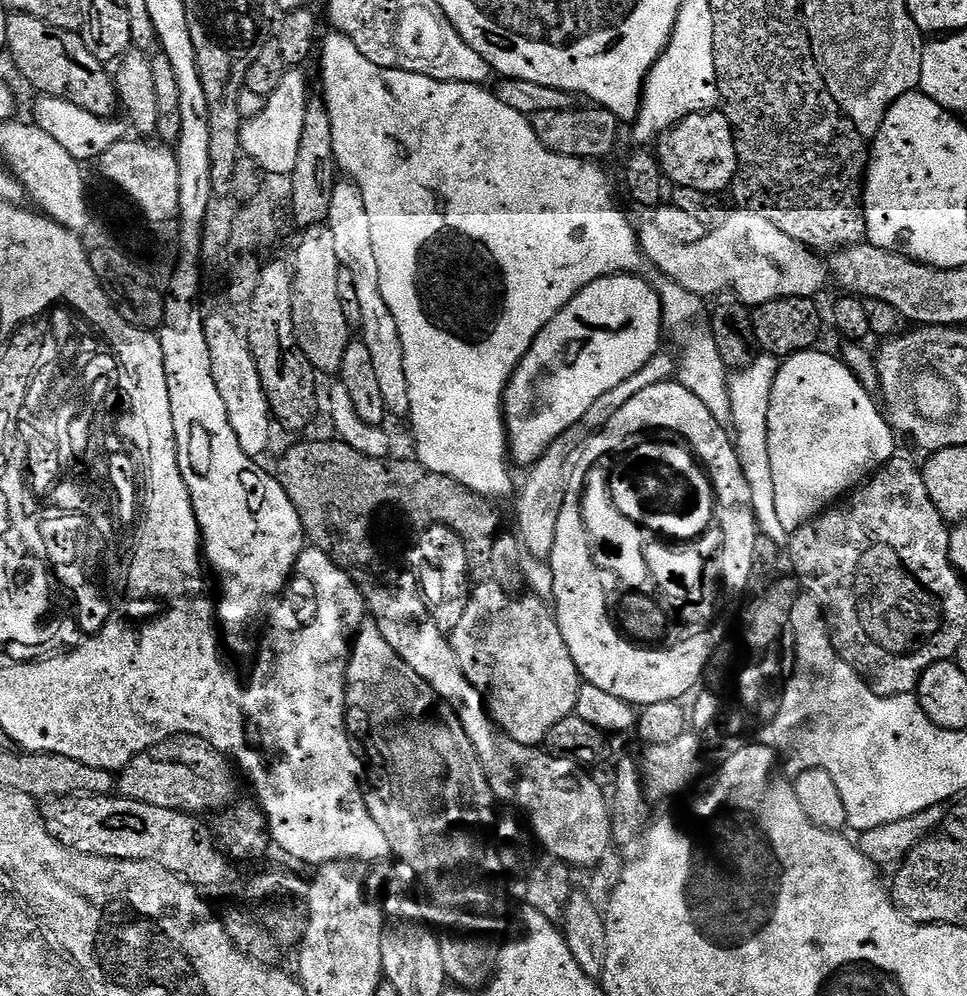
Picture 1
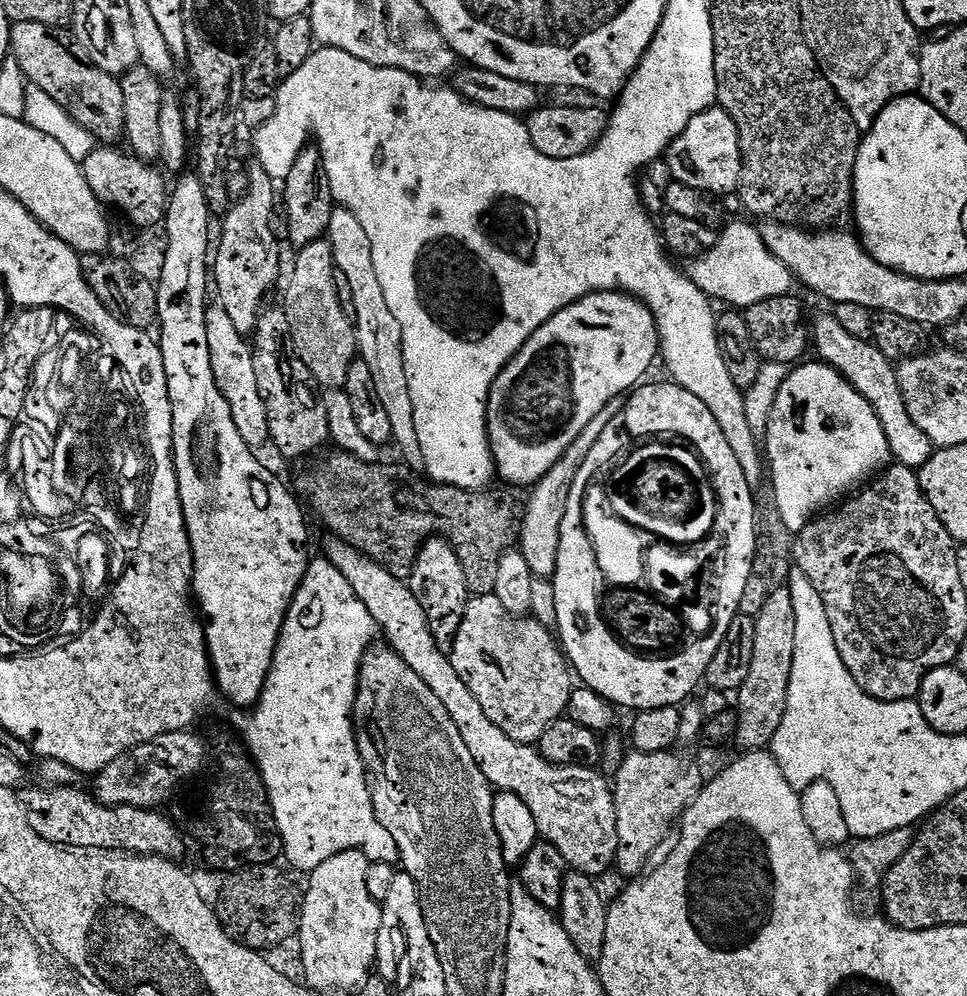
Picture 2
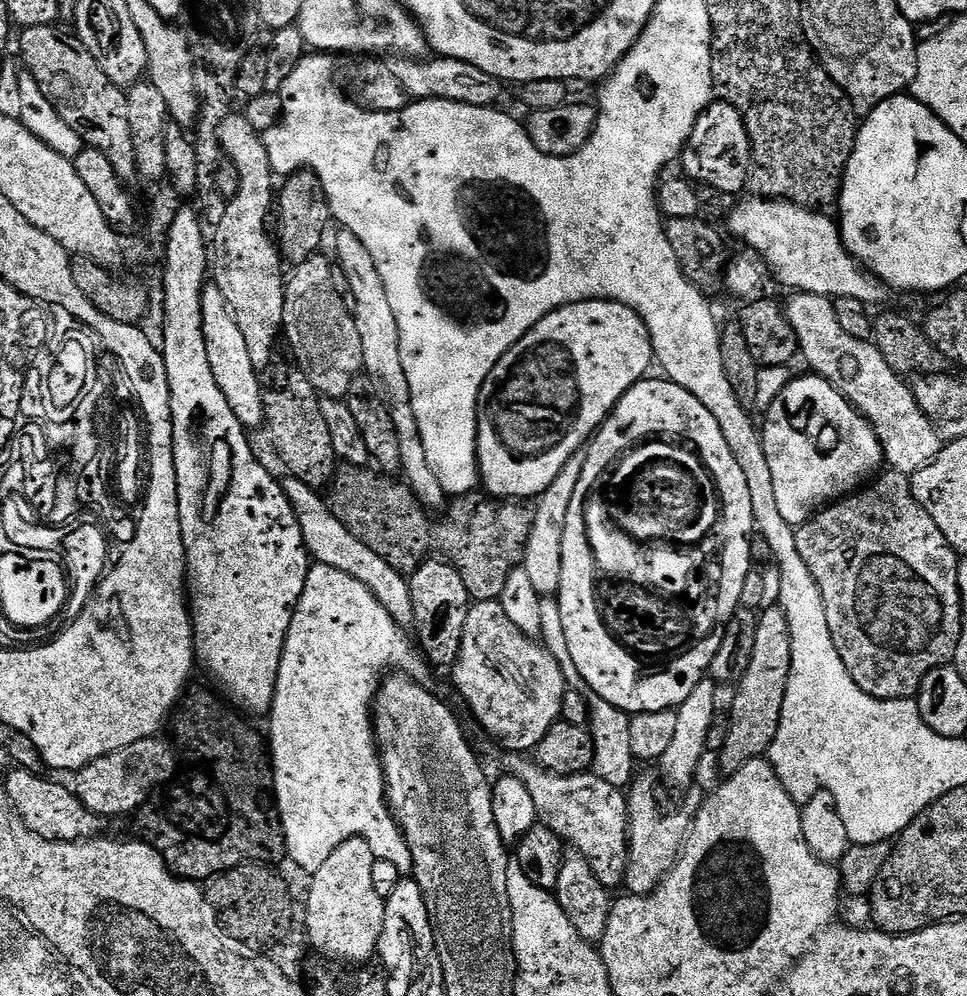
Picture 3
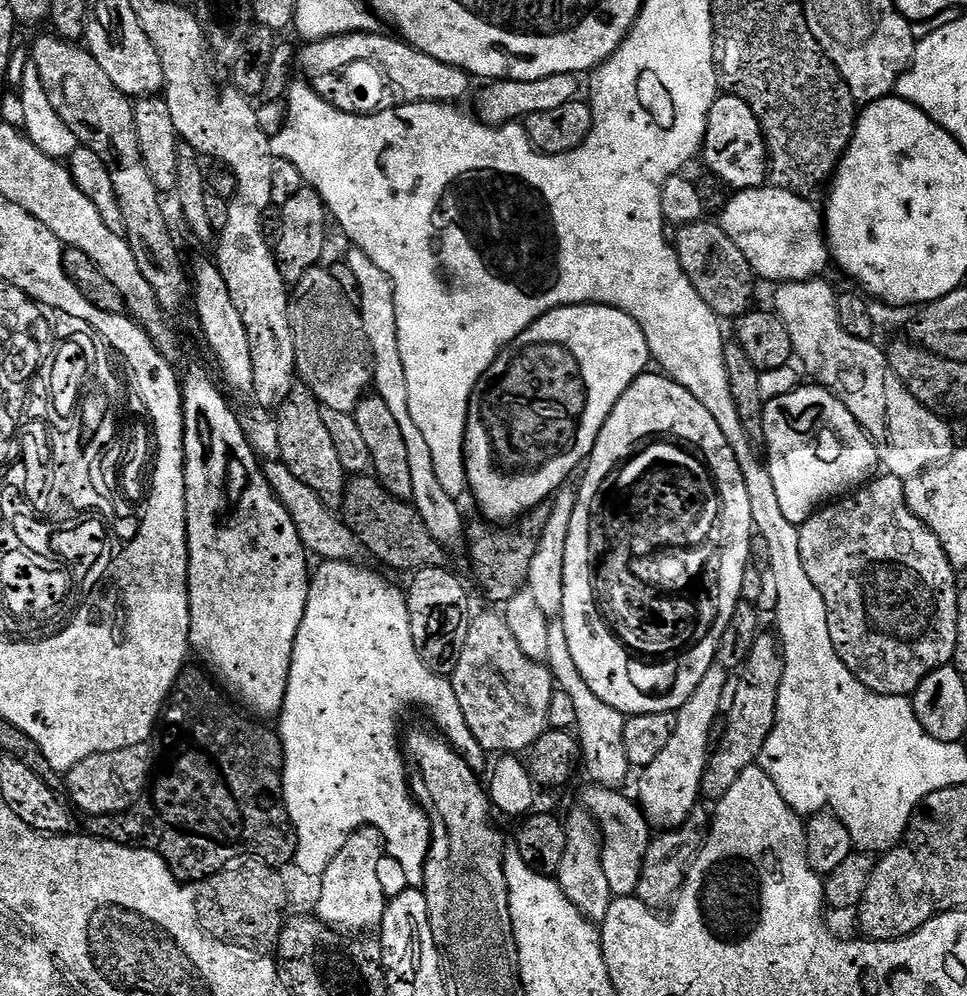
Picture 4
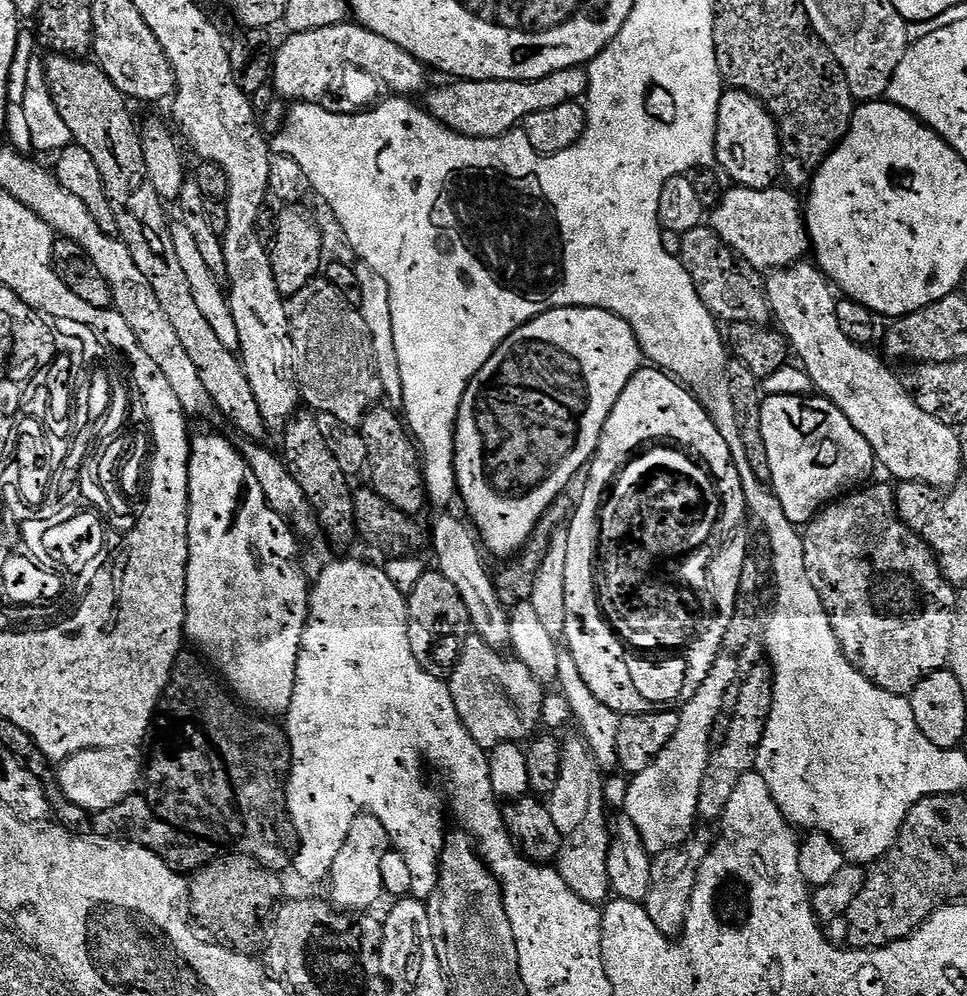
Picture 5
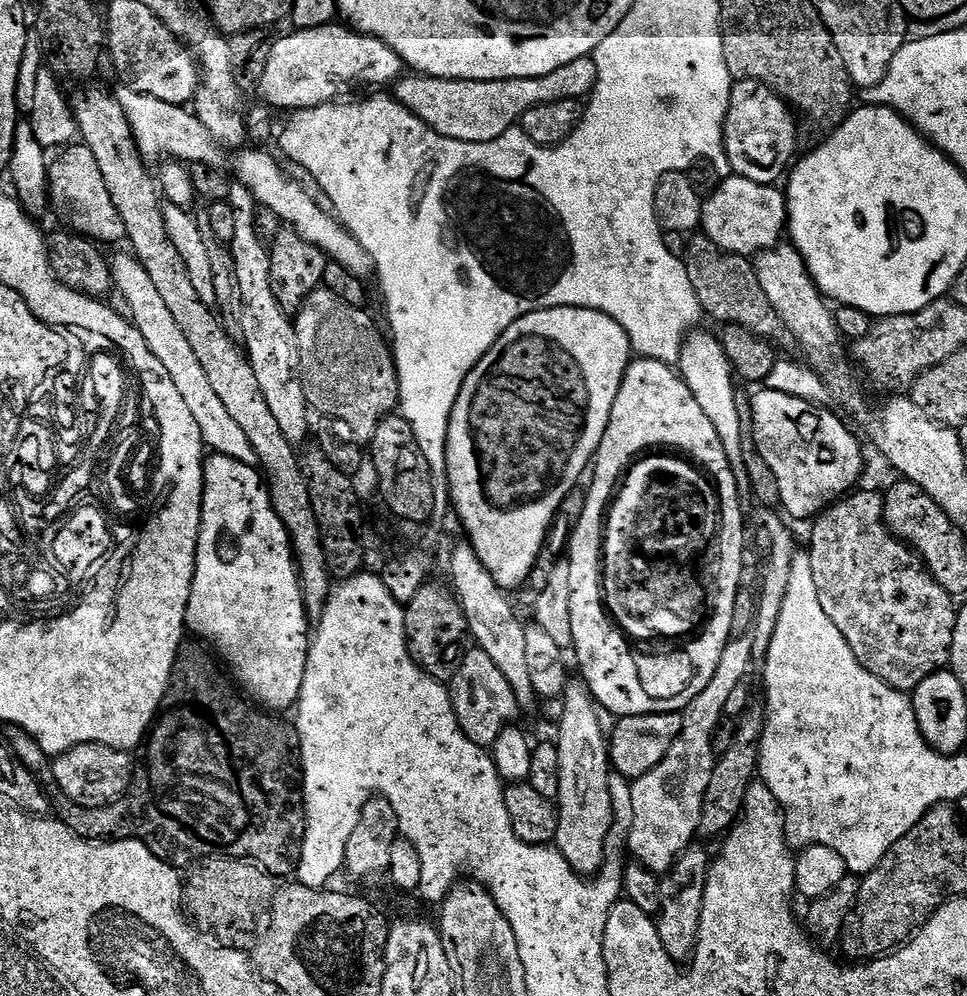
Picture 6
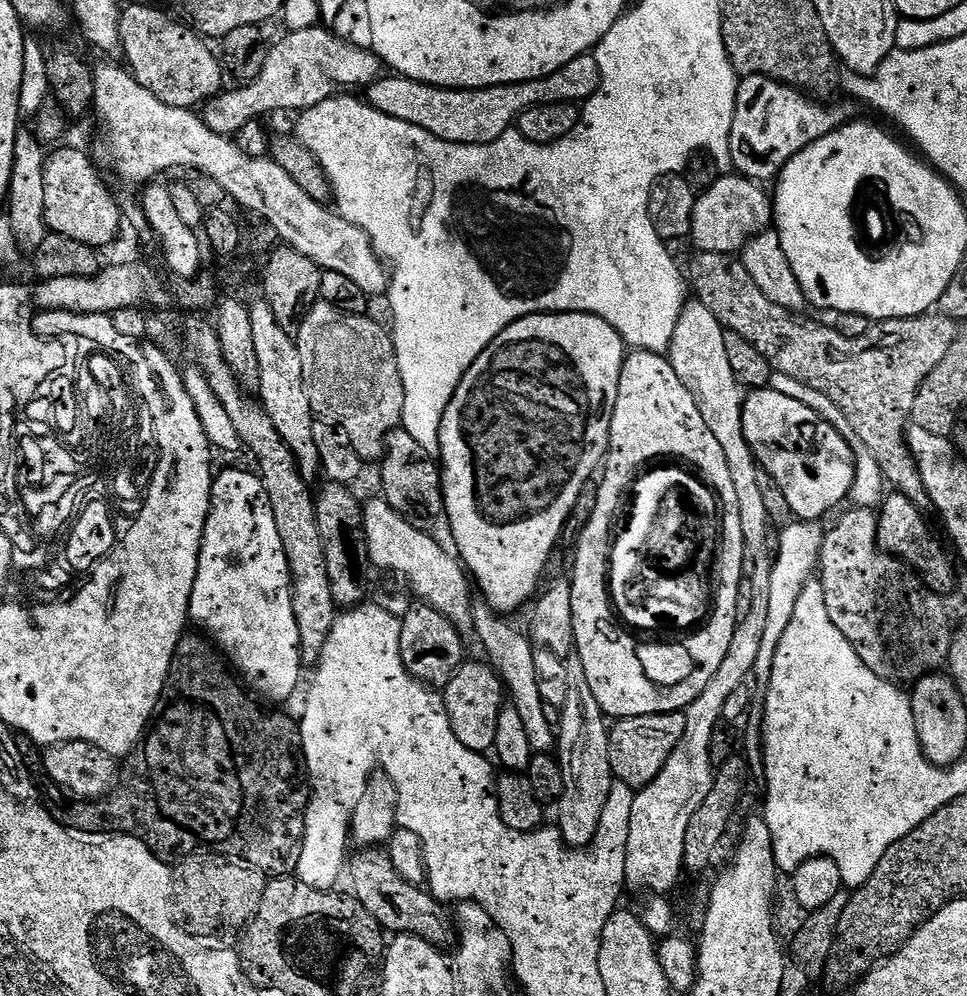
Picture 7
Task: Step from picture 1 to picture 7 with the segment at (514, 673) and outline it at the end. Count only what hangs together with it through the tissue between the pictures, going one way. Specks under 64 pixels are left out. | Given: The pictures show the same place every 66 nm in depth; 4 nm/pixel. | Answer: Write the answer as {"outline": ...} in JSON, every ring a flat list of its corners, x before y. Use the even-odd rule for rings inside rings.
{"outline":[[469,659,460,667,458,674,454,674,454,678,450,678,450,682,442,689,442,695,450,718,450,726,454,726,454,734,458,734,458,742,462,742,462,746,475,752,487,753,494,742,494,730,498,726,498,714,506,707,506,689,500,678,500,673,492,667,491,663,483,663,479,664,478,661]]}

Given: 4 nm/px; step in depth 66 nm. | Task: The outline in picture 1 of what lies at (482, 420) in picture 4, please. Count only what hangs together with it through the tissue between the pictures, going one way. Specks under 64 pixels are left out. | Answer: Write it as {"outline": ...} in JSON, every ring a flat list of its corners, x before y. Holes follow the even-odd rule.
{"outline":[[621,274,590,282,590,286,583,288,534,338,504,392,504,426,508,430,508,451,515,463,517,460,525,466,537,464,548,447,581,420,602,394,638,374,638,370,661,351,660,331,665,331,666,325,660,293,642,277,640,274]]}

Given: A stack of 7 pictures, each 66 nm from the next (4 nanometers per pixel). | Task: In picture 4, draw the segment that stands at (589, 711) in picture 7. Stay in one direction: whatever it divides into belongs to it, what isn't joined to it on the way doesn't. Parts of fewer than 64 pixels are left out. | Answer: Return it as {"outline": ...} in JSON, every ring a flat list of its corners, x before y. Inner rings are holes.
{"outline":[[577,810,568,818,565,817,564,830,564,852,554,878,566,898,578,907,579,912,584,917,595,924,603,923,614,897,606,879,605,870,602,868,600,840,595,821,587,812]]}

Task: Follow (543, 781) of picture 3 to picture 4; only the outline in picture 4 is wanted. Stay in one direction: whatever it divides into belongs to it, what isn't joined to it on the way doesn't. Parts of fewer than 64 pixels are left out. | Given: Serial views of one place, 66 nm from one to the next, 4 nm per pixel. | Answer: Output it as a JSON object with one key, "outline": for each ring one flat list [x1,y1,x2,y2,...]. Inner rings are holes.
{"outline":[[586,785,584,790,583,811,598,825,600,858,606,879,610,884,613,897,635,897,636,879,642,874,644,850,650,842,650,825,640,805,635,799,623,796,623,791,615,788]]}

